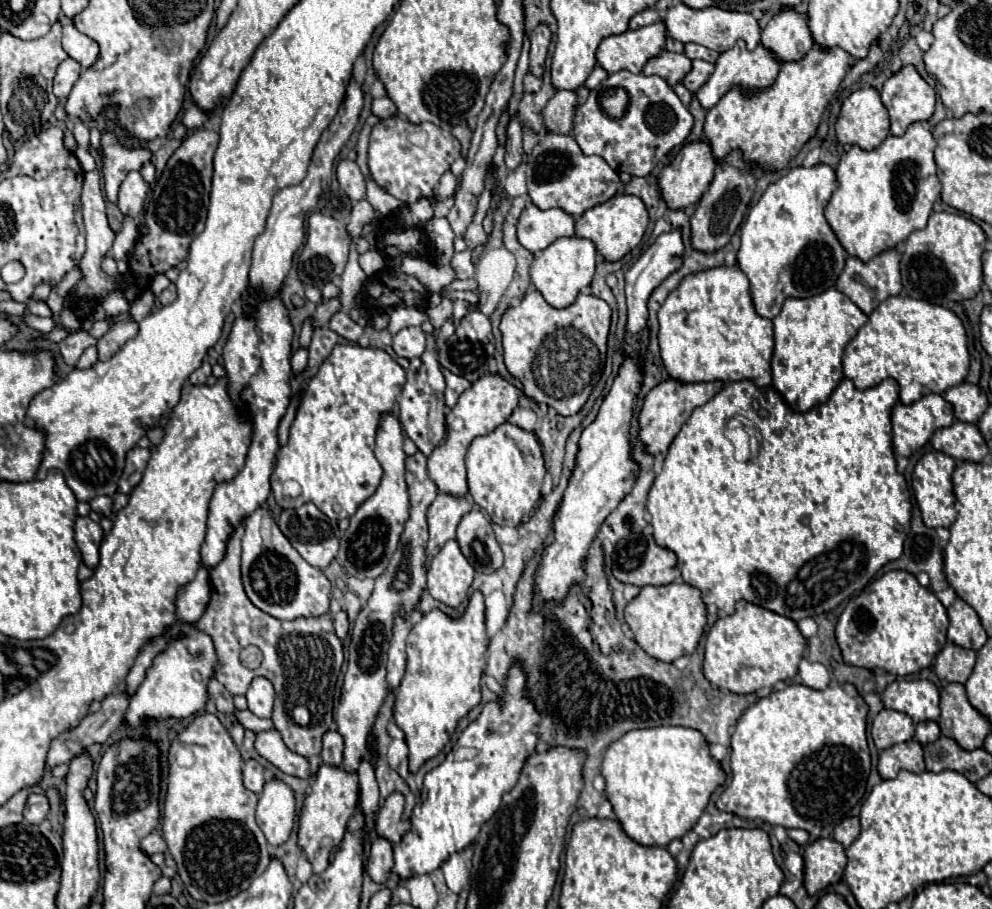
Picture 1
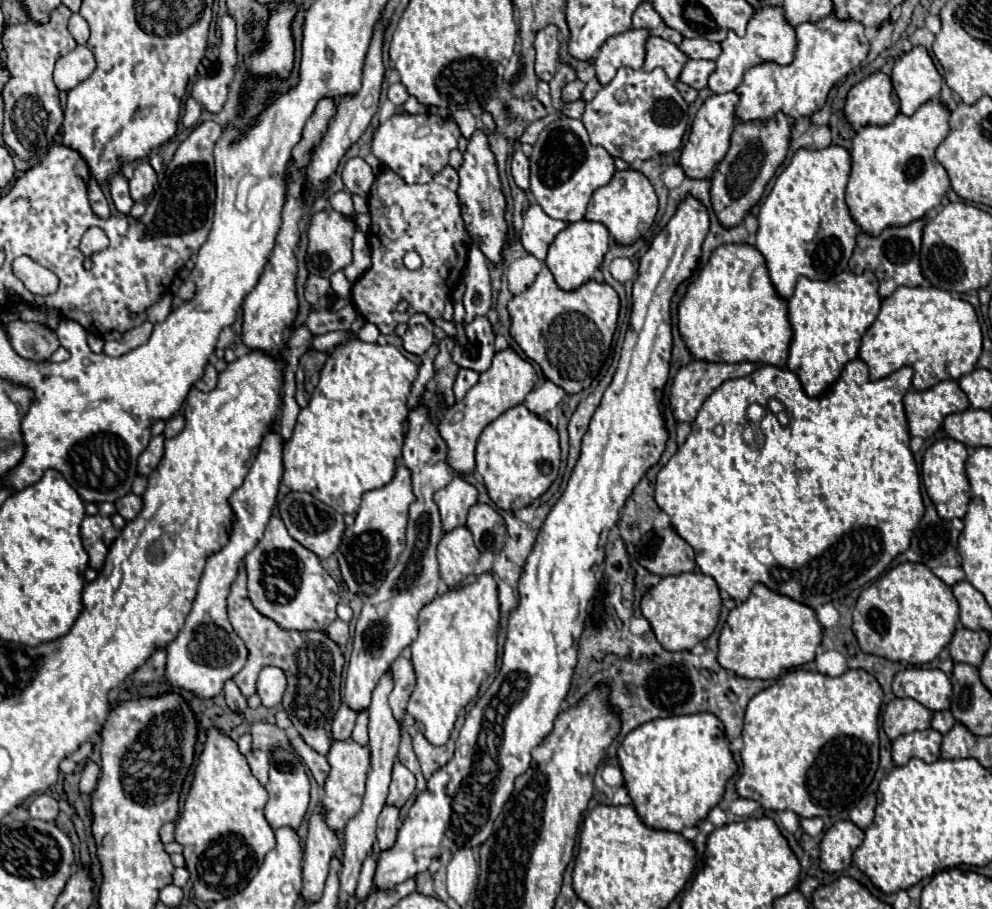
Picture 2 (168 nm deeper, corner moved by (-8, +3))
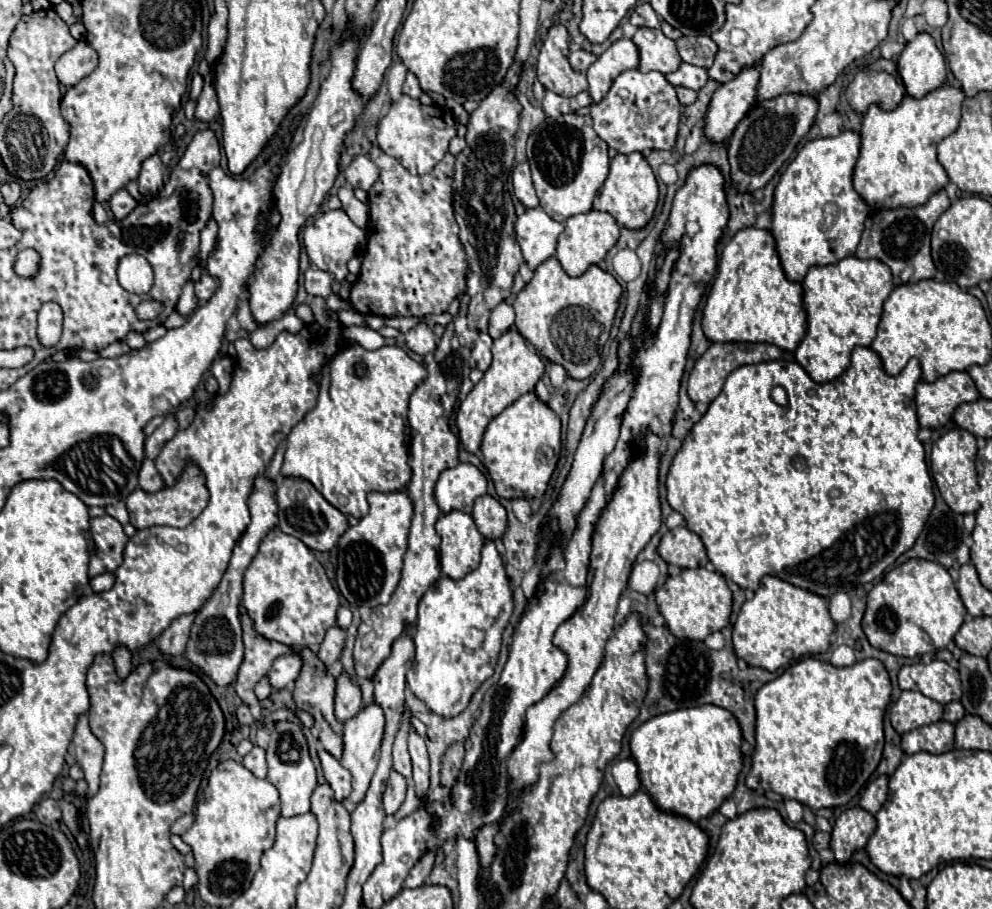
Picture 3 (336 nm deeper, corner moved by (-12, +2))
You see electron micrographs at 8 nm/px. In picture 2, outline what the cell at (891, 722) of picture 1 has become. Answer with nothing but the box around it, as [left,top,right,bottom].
[883,698,931,740]

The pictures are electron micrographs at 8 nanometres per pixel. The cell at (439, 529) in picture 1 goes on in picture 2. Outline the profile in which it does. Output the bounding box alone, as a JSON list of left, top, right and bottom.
[435,476,477,532]

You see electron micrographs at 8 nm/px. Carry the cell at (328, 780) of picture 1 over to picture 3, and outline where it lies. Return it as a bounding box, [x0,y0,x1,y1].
[341,703,385,803]

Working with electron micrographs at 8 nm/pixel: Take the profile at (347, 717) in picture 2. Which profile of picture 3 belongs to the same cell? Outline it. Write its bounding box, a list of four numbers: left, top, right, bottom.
[335,671,361,721]

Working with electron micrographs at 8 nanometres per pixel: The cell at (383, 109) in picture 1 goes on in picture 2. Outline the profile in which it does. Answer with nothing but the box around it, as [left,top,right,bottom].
[389,82,409,106]

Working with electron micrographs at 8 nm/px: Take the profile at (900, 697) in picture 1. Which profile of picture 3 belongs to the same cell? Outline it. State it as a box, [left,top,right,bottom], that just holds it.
[899,659,963,705]

